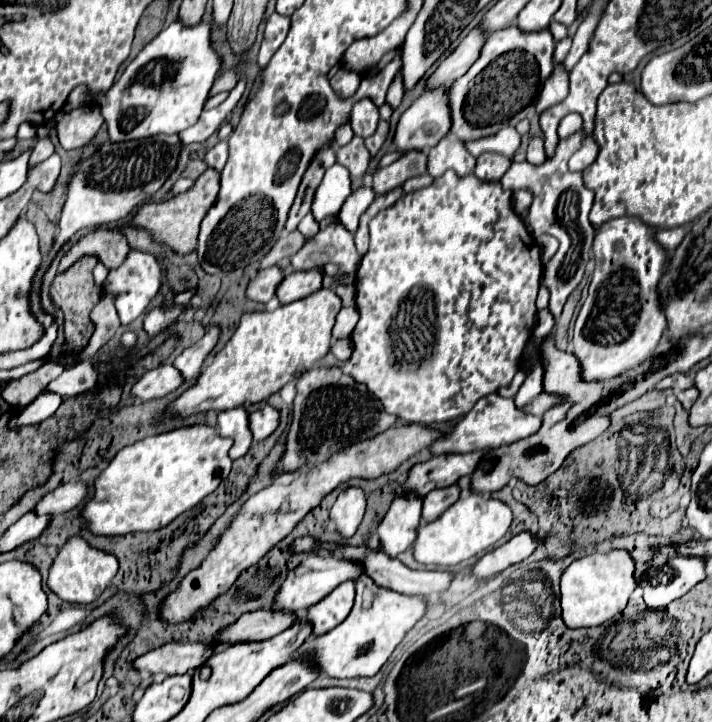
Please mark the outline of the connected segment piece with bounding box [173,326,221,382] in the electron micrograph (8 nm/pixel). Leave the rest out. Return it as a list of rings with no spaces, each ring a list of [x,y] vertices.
[[[219,326],[207,328],[205,336],[203,336],[197,344],[193,344],[193,346],[187,348],[187,350],[183,350],[183,352],[175,358],[173,366],[181,372],[181,376],[183,376],[187,382],[199,376],[201,364],[203,364],[203,360],[211,354],[211,350],[215,348],[215,344],[217,344],[217,340],[219,340],[219,334],[221,334],[221,328],[219,328]]]

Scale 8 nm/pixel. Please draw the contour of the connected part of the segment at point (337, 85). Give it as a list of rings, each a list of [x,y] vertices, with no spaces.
[[[339,68],[337,74],[331,78],[331,86],[341,98],[353,96],[359,88],[359,82],[361,82],[361,76],[357,72],[351,72],[351,70],[345,70],[345,68]]]

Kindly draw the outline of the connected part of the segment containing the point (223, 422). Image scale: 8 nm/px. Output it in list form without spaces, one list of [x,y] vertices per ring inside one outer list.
[[[233,408],[227,412],[219,412],[217,422],[219,422],[221,434],[227,438],[233,438],[233,442],[235,442],[229,452],[231,460],[245,456],[251,446],[251,438],[253,438],[251,430],[249,430],[249,418],[247,418],[245,408]]]

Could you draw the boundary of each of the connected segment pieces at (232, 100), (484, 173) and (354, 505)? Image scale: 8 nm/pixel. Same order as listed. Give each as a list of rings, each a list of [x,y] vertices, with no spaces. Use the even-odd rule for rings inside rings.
[[[245,79],[239,80],[225,101],[210,110],[203,110],[195,125],[179,133],[181,142],[202,143],[213,135],[228,119],[229,114],[242,98],[246,83]]]
[[[485,152],[477,158],[475,166],[475,176],[483,182],[497,182],[503,178],[507,168],[511,166],[511,160],[507,156],[495,154],[495,152]]]
[[[347,488],[337,496],[329,512],[329,518],[335,522],[339,536],[347,540],[355,534],[357,526],[363,520],[363,514],[365,514],[365,492],[361,488]]]

